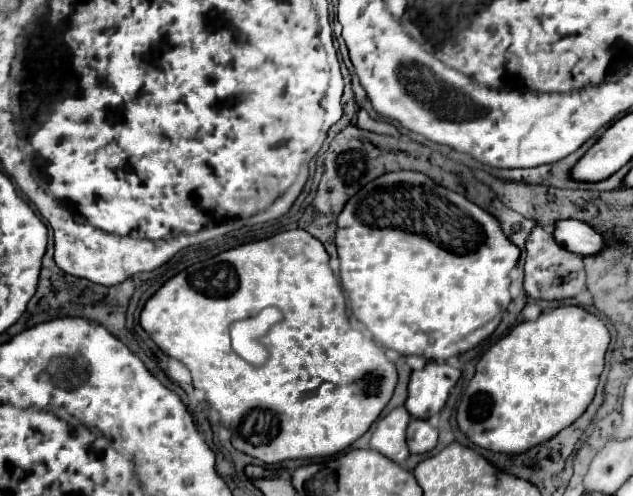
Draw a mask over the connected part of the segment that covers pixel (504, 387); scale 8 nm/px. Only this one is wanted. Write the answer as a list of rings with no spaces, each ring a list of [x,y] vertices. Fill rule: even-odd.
[[[557,307],[551,313],[539,315],[535,321],[519,323],[479,359],[477,373],[457,405],[459,429],[471,443],[497,453],[525,453],[525,449],[549,441],[549,437],[555,437],[581,417],[595,397],[607,347],[609,331],[605,323],[581,307]]]

